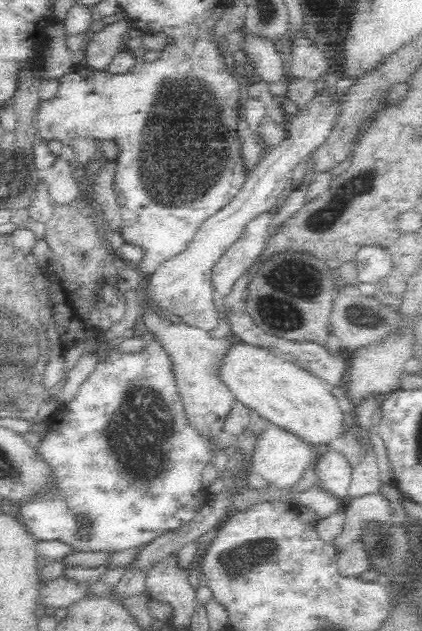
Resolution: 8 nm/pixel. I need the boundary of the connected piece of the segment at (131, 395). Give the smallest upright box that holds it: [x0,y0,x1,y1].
[20,331,214,551]

